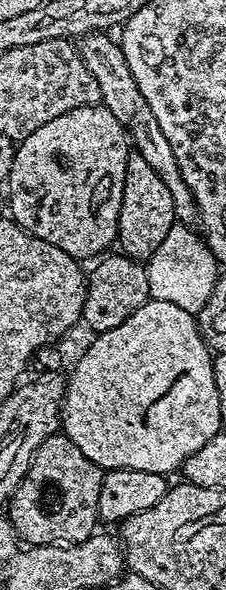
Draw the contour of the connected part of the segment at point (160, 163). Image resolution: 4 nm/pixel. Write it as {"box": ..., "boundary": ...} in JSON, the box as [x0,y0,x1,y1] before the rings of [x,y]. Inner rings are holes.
{"box":[79,30,198,225],"boundary":[[[101,30],[86,35],[83,40],[85,45],[80,45],[79,48],[81,60],[87,66],[87,70],[91,70],[91,78],[95,78],[99,86],[101,104],[107,110],[111,110],[115,118],[119,118],[136,155],[142,156],[147,166],[151,166],[151,170],[155,170],[155,174],[163,178],[163,186],[167,186],[167,191],[171,194],[174,217],[180,223],[192,225],[198,219],[197,203],[189,186],[183,182],[183,176],[179,174],[179,164],[175,162],[175,154],[171,154],[171,142],[167,142],[167,137],[163,135],[159,122],[155,122],[155,114],[151,114],[151,106],[147,106],[147,98],[139,94],[137,83],[127,66],[127,58],[123,54],[120,43],[114,37],[112,40],[111,37],[105,35],[109,34]]]}

